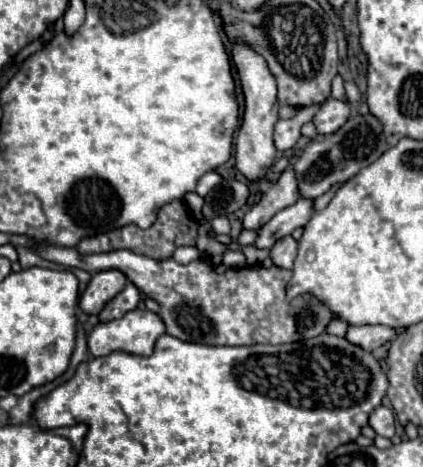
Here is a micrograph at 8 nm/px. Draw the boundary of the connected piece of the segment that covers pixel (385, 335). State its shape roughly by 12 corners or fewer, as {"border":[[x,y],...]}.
{"border":[[355,325],[347,339],[367,351],[391,341],[397,331],[385,325]]}

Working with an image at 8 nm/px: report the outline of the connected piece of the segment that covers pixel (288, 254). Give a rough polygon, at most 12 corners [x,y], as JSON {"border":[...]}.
{"border":[[289,235],[271,249],[277,267],[291,269],[297,255],[297,241]]}

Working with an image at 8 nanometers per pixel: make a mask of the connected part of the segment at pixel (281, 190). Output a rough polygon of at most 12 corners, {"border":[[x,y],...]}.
{"border":[[295,171],[279,181],[245,215],[245,229],[261,229],[299,199]]}

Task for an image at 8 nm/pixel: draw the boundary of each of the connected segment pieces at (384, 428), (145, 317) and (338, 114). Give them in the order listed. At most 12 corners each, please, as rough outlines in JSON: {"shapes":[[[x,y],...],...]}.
{"shapes":[[[387,407],[371,413],[369,425],[377,435],[395,435],[395,417]],[[147,309],[99,323],[89,333],[93,357],[113,351],[151,355],[165,333]],[[329,97],[313,117],[319,135],[335,133],[349,119],[347,103]]]}

